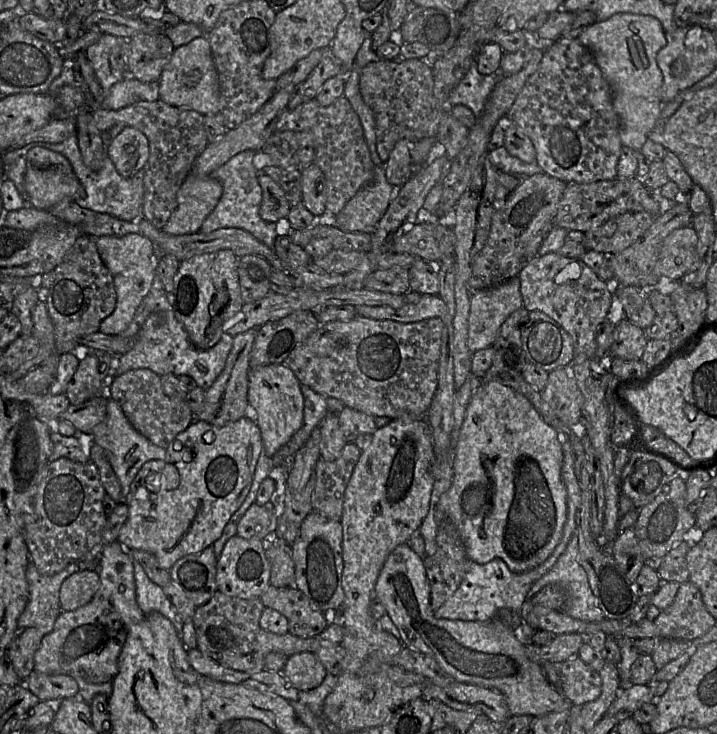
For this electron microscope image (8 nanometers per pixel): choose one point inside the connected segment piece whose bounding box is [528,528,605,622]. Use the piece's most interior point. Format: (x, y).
(581, 604)

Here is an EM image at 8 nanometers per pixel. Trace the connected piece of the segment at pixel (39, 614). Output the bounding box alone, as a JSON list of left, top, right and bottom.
[18,557,79,636]

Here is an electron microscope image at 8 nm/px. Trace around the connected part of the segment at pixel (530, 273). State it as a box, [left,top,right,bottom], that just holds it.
[518,252,613,357]

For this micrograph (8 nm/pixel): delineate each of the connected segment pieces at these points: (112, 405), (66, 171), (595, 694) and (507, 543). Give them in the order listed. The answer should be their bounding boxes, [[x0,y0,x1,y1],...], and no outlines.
[[89,398,166,499],[24,146,82,210],[553,656,602,707],[440,380,567,573]]

